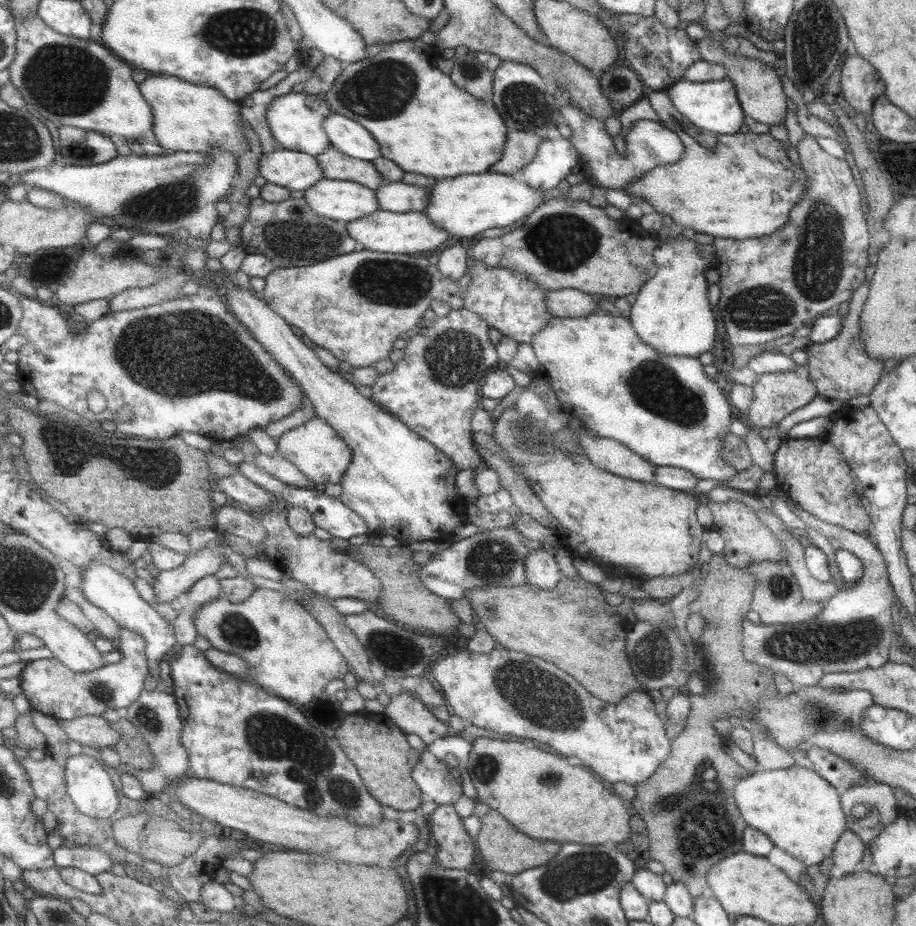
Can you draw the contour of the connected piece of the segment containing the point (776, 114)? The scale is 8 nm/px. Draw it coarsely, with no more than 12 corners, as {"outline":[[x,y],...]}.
{"outline":[[712,35],[700,60],[724,67],[746,116],[785,124],[787,93],[773,66],[728,54]]}

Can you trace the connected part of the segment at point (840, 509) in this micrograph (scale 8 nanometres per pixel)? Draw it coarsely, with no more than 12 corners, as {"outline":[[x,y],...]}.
{"outline":[[787,438],[778,487],[818,520],[854,533],[871,516],[844,455]]}

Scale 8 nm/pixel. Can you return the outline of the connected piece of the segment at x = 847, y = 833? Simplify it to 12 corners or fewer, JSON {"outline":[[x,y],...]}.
{"outline":[[844,830],[833,850],[835,866],[860,869],[864,841]]}

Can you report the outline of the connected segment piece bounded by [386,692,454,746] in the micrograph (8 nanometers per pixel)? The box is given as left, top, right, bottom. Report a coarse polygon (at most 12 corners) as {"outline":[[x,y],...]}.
{"outline":[[398,692],[386,714],[427,746],[454,733],[430,706]]}

